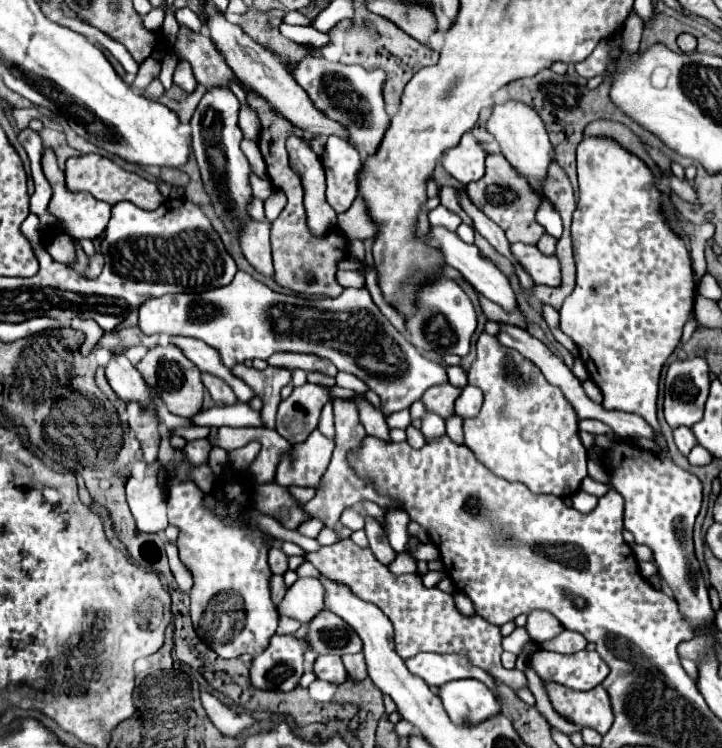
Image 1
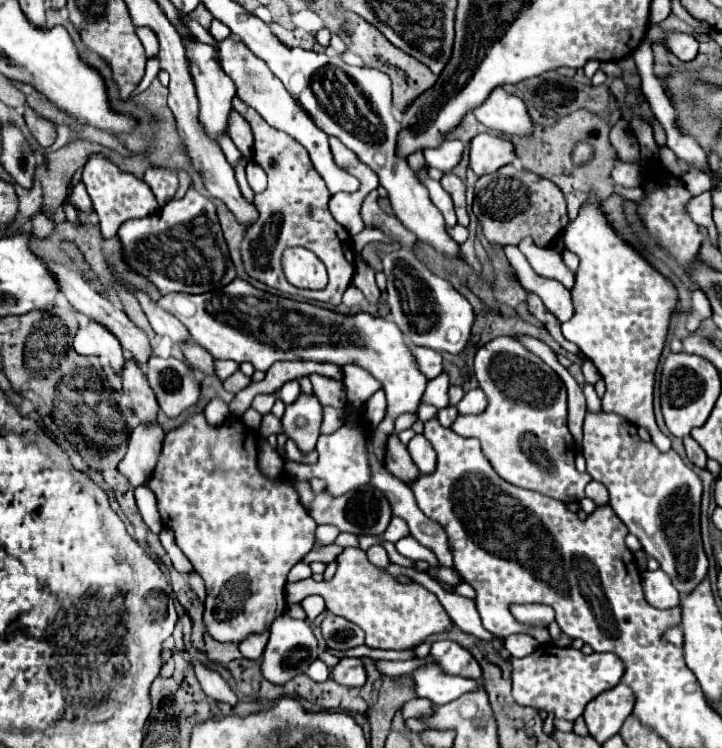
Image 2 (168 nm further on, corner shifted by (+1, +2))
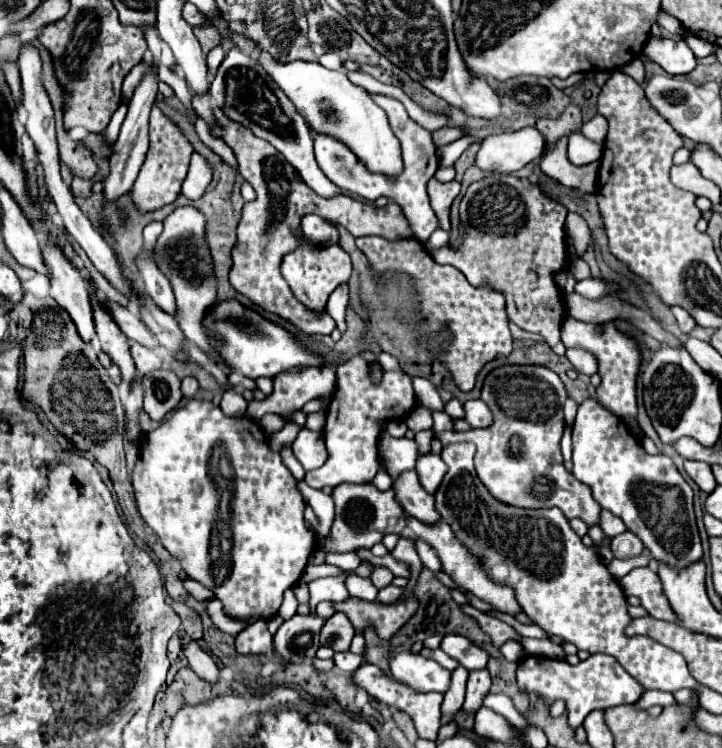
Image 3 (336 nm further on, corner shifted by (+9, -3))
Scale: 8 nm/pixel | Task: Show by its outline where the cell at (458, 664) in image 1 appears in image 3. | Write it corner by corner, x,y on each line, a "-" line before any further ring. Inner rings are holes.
448,634
440,646
448,656
458,660
466,670
480,670
488,664
488,652
476,646
470,638
460,634

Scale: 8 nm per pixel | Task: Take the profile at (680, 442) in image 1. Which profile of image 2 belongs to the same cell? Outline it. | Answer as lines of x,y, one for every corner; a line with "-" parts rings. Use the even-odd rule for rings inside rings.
684,437
682,441
684,441
684,449
686,449
688,459
694,465
698,465
698,467
706,467
706,453
704,453
704,449
692,437

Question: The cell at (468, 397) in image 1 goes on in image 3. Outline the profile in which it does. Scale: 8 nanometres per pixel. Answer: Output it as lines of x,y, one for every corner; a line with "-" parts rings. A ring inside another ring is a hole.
468,400
464,404
466,410
466,422
474,428
486,428
492,424
492,412
482,400

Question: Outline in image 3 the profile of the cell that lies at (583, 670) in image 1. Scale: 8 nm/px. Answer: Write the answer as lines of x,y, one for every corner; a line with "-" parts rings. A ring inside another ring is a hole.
592,654
588,660
582,660
576,666
568,664
566,660
526,656
520,660
516,678
520,690
528,694
536,692
538,698
546,700
546,704
552,704
554,700
562,698
568,706
568,722
572,728
578,728
592,710
634,704
638,702
640,694
644,694
644,688
634,682
634,678
618,664
618,660
606,654

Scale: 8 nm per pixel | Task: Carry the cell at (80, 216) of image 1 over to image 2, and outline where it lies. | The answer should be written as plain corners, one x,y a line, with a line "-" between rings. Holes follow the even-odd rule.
78,181
78,183
70,183
70,187
68,187
68,195
66,195
64,201
70,203
74,209
82,211
82,213
92,213
92,209
94,209
94,207
92,207
92,201
90,201
90,197
88,197
84,185
82,185
82,181

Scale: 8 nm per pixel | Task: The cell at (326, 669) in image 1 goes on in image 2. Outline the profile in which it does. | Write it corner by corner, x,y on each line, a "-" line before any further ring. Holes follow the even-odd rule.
342,657
336,667
332,667
330,677
344,687
362,687
366,681
366,671
356,657

